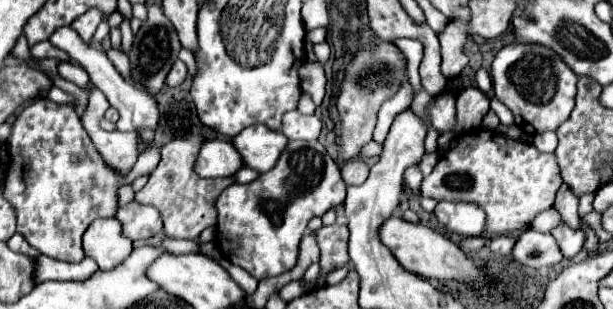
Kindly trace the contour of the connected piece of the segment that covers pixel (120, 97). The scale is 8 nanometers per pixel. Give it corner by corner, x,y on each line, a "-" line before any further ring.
63,26
59,30
55,30
49,38
49,42
55,46
55,48
61,48
65,50
71,58
75,58
89,74
89,78
93,80
93,84
97,84
97,88
107,96
109,104
115,106
121,114
119,122
117,122
117,130
121,132
141,132
141,130
155,130
157,128
157,122
159,122
159,112
157,112
157,102
151,94
143,92
143,90
137,90
133,84
129,84
117,70
115,66
109,62
109,58
105,56
105,52
85,44
83,40
79,40
79,36
69,28
69,26

